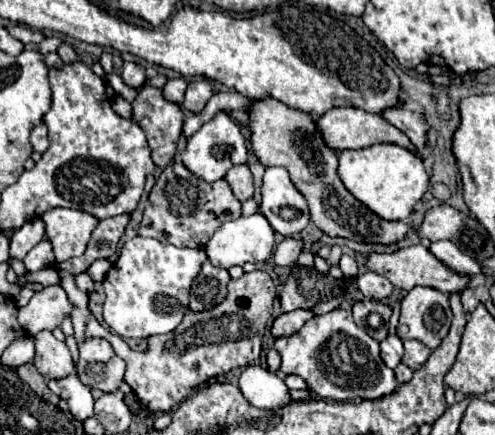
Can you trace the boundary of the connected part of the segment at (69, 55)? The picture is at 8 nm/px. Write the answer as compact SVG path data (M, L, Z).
M61 44L59 48L57 48L57 54L59 54L59 58L63 60L63 62L77 62L79 60L79 56L77 56L77 52L73 50L73 46L69 46L69 44Z

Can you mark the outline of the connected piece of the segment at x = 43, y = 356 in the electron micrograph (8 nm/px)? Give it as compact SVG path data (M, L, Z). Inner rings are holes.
M51 332L35 334L35 366L47 380L59 380L75 372L71 352L65 342L59 342Z

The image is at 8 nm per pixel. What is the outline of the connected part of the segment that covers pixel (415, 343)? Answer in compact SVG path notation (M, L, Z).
M405 340L403 344L405 344L403 364L407 364L411 370L421 368L421 366L427 362L431 350L429 350L425 344L421 344L419 340Z

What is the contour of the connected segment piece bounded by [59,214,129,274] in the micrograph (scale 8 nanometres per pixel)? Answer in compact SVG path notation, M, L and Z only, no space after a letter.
M121 214L121 216L101 220L101 224L95 228L95 232L87 244L85 254L79 258L71 258L67 262L61 262L59 268L67 270L71 274L81 274L81 272L87 272L87 268L95 260L111 258L111 254L117 250L117 242L119 242L127 222L129 222L129 214Z

